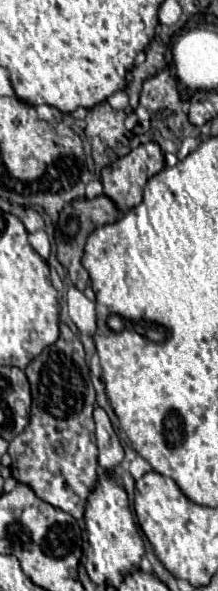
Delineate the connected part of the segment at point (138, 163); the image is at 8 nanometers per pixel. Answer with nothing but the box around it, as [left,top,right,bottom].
[102,142,164,212]

